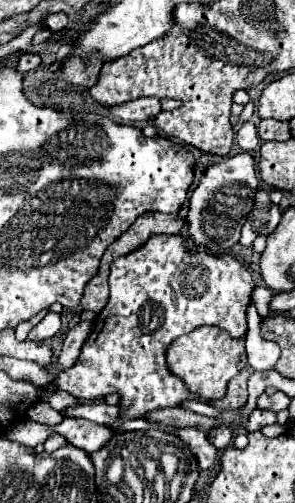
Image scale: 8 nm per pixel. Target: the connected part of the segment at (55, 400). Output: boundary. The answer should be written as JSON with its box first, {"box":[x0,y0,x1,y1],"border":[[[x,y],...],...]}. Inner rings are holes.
{"box":[48,389,78,411],"border":[[[58,389],[58,391],[52,393],[52,395],[48,395],[48,403],[50,403],[50,407],[54,407],[56,411],[62,411],[62,409],[68,409],[68,407],[72,407],[72,405],[78,405],[78,401],[76,401],[70,393],[66,393],[66,391],[62,391],[62,389]]]}

